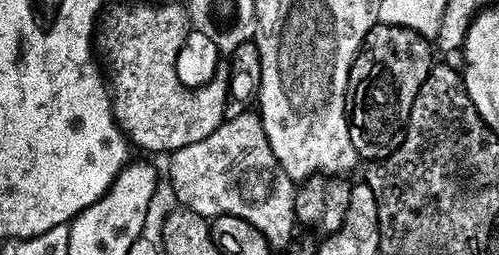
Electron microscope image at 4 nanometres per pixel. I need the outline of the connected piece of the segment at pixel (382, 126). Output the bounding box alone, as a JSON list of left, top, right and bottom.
[350,23,425,162]

